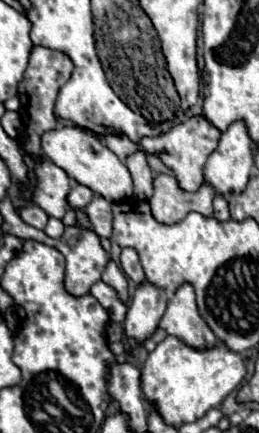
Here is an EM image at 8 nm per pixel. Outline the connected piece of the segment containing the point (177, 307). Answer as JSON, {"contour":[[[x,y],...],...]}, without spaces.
{"contour":[[[182,283],[172,299],[168,301],[168,309],[160,319],[160,327],[174,337],[180,337],[184,343],[194,349],[206,349],[216,345],[216,335],[208,327],[208,323],[200,317],[196,307],[194,287],[190,283]]]}

